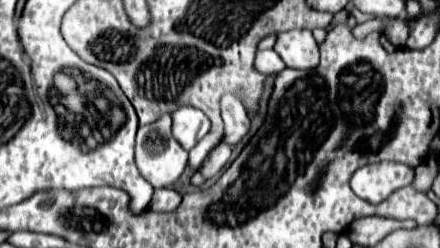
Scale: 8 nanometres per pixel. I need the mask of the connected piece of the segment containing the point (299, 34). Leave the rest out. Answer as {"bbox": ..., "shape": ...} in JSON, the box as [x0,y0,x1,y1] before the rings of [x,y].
{"bbox":[273,29,319,69],"shape":[[[291,29],[279,33],[273,49],[291,69],[313,69],[319,63],[317,41],[309,29]]]}

